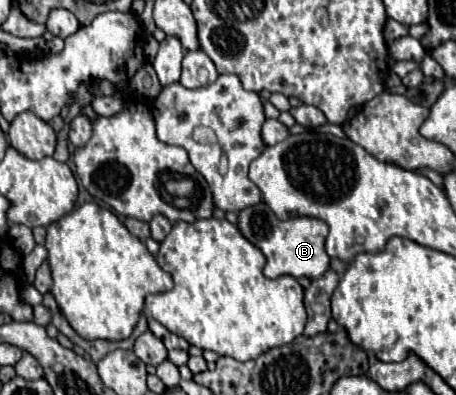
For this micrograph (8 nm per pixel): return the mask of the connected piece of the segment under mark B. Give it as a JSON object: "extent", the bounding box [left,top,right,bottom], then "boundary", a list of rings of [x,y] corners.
{"extent":[239,202,329,278],"boundary":[[[259,202],[257,206],[249,206],[239,212],[239,230],[241,234],[253,242],[257,248],[263,250],[267,264],[263,274],[267,278],[279,278],[283,274],[295,278],[319,278],[329,268],[329,256],[325,252],[325,238],[327,238],[327,224],[317,218],[309,216],[295,216],[281,222],[269,206]]]}

